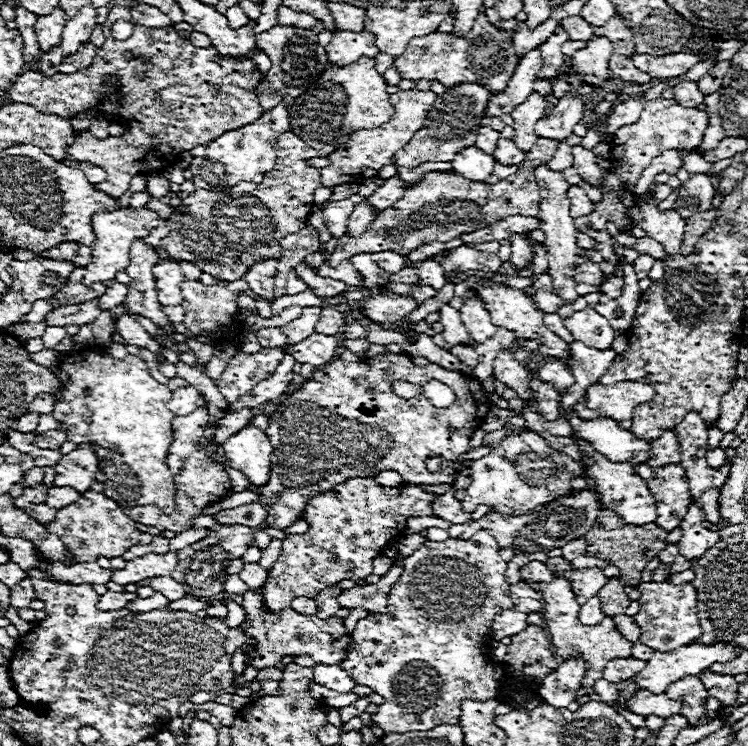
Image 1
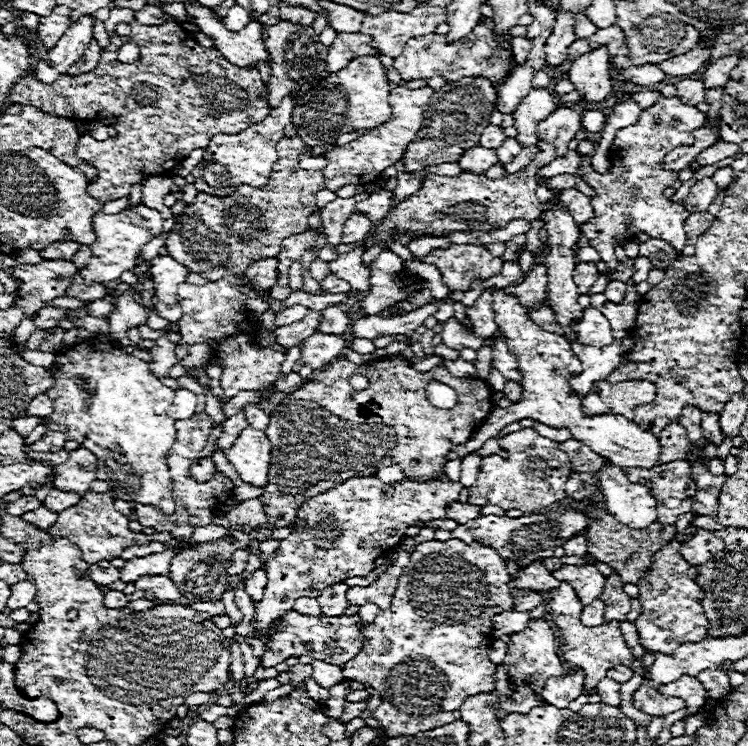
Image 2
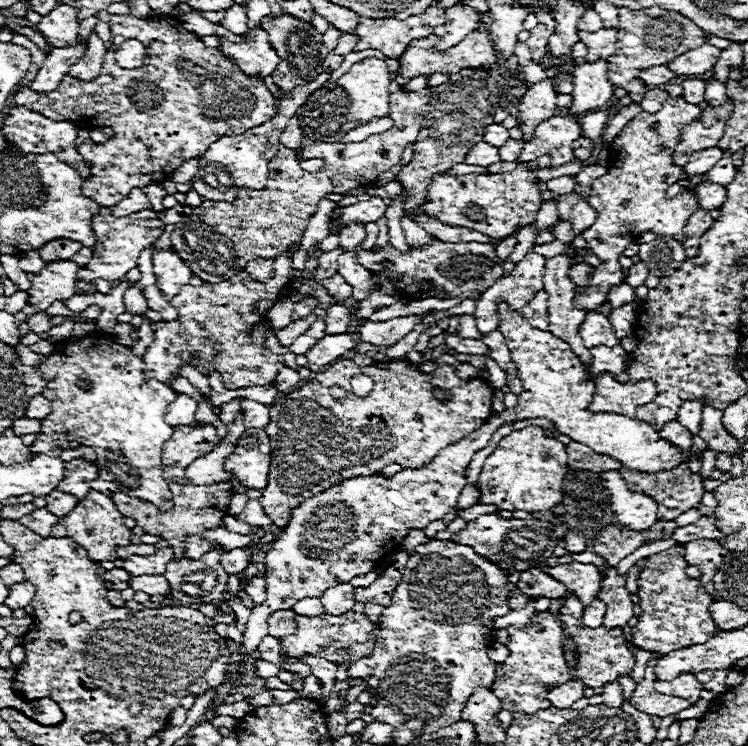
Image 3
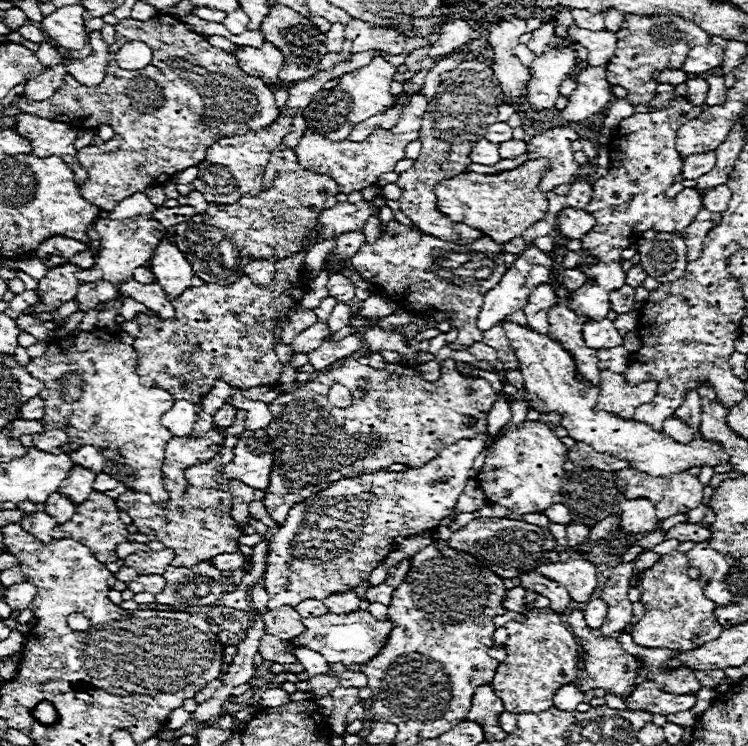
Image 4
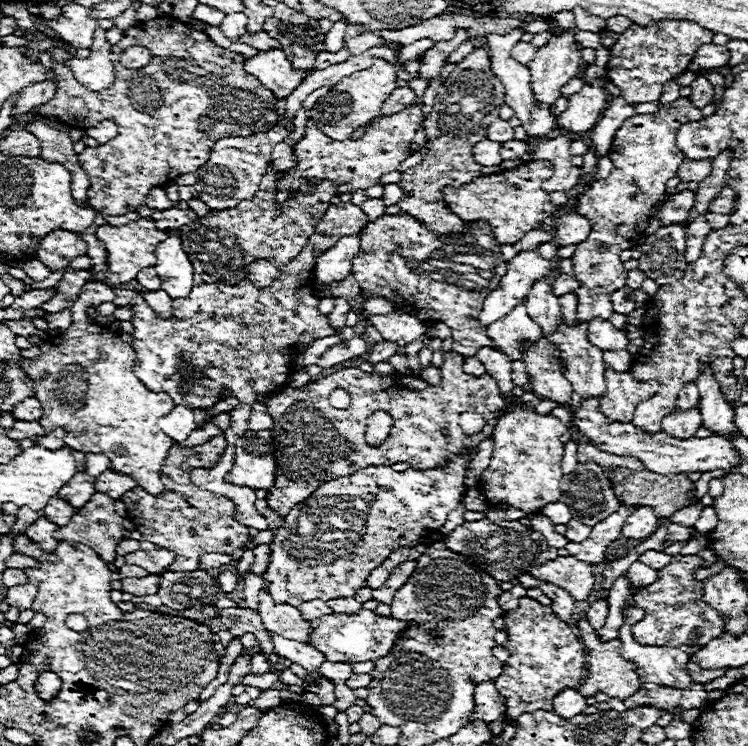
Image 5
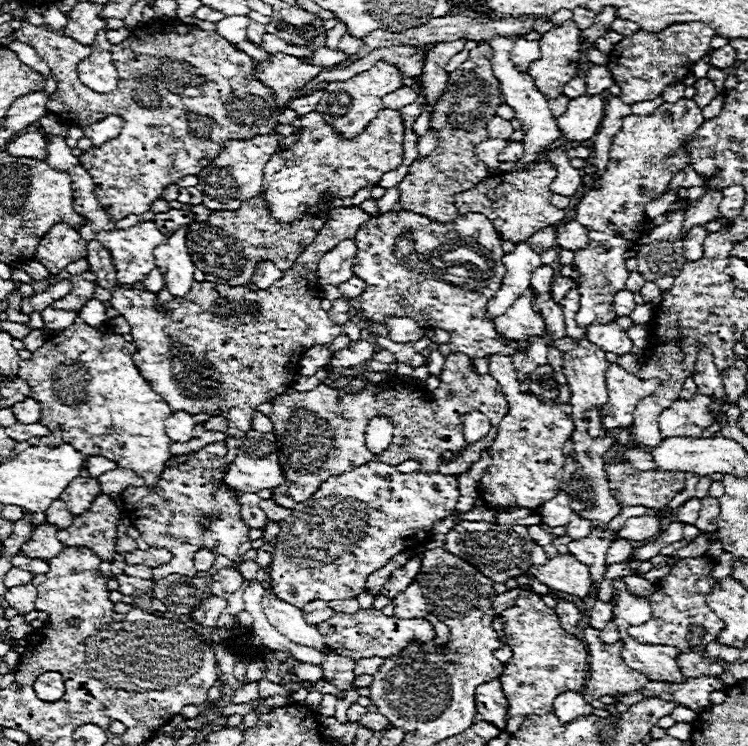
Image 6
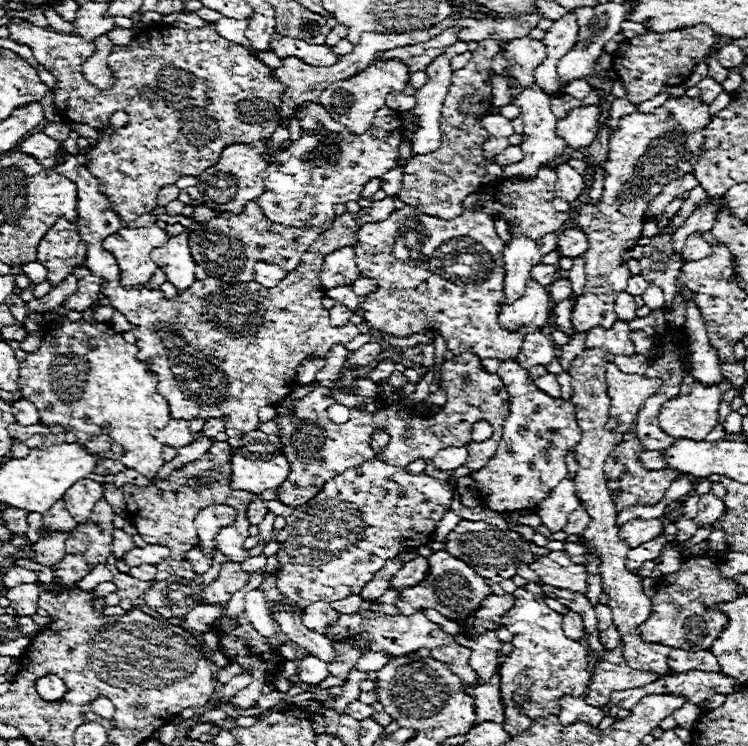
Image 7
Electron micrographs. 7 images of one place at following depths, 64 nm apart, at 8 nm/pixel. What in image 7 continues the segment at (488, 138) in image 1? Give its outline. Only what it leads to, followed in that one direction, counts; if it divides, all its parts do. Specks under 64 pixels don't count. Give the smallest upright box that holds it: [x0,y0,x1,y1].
[482,116,514,136]

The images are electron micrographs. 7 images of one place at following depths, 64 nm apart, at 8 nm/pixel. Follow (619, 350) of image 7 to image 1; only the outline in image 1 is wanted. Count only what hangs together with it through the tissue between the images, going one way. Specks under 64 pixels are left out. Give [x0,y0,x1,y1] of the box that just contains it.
[564,308,614,350]

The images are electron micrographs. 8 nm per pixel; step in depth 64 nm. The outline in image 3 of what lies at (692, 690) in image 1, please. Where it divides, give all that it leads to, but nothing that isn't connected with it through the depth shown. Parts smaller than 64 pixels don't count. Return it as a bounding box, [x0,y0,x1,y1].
[654,672,704,704]

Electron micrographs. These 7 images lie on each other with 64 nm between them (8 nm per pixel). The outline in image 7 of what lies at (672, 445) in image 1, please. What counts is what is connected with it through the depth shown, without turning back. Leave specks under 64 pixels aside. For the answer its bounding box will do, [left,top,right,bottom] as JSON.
[660,378,732,440]

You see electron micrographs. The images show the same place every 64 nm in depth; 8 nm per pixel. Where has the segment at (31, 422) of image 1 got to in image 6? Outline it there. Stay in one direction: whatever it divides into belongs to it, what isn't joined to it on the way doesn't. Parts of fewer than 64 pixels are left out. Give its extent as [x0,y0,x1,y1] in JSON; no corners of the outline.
[6,422,50,442]

